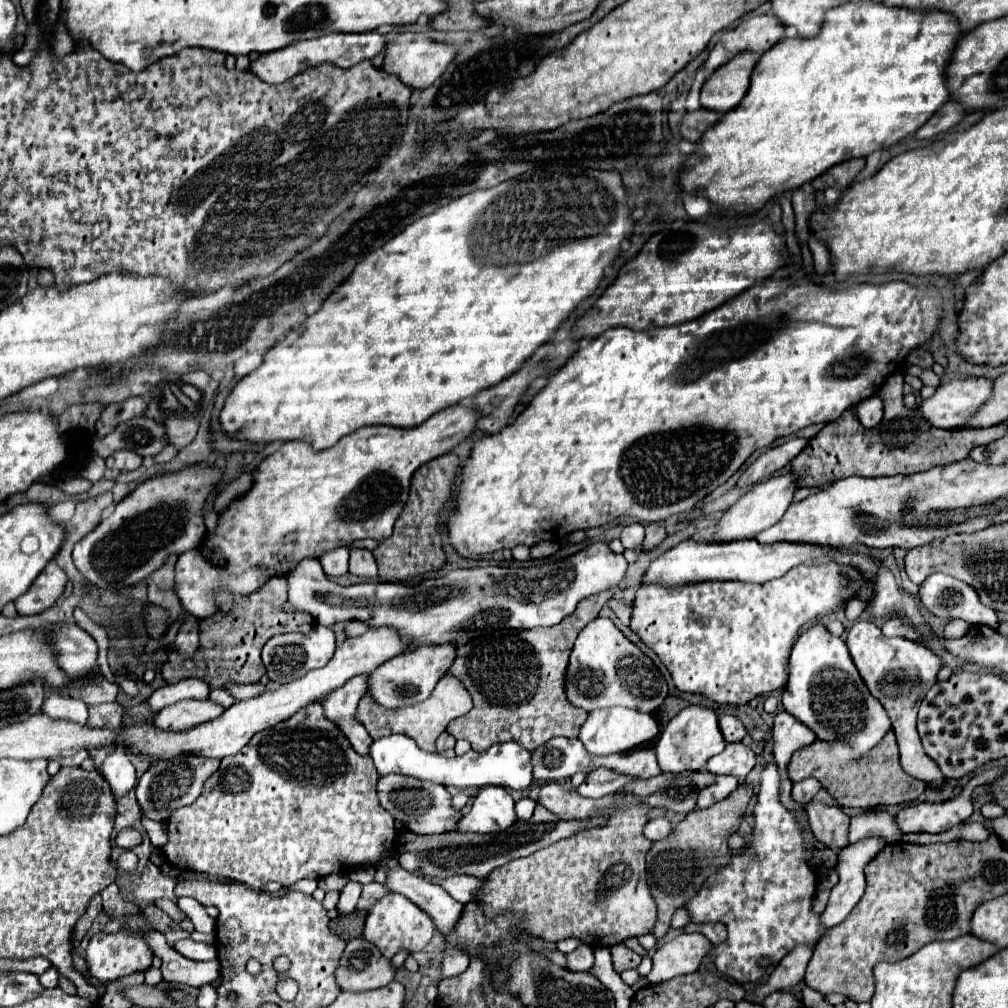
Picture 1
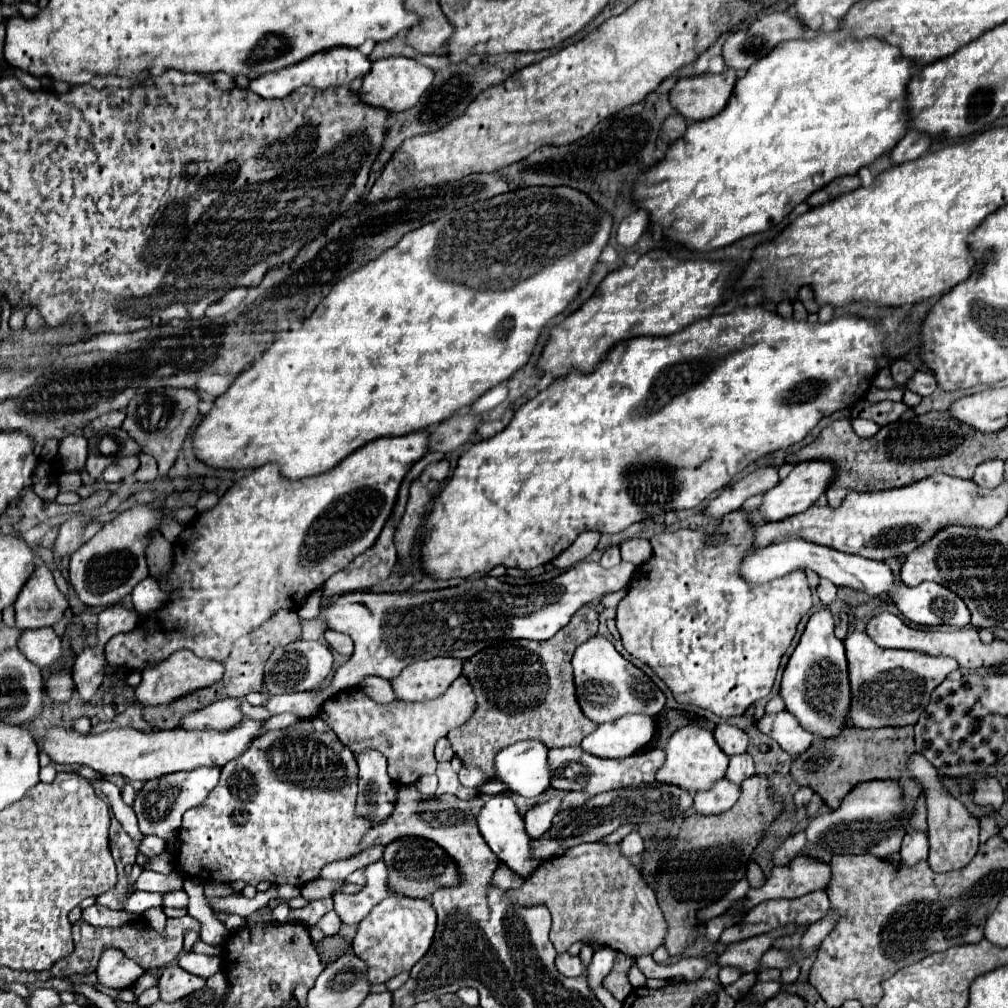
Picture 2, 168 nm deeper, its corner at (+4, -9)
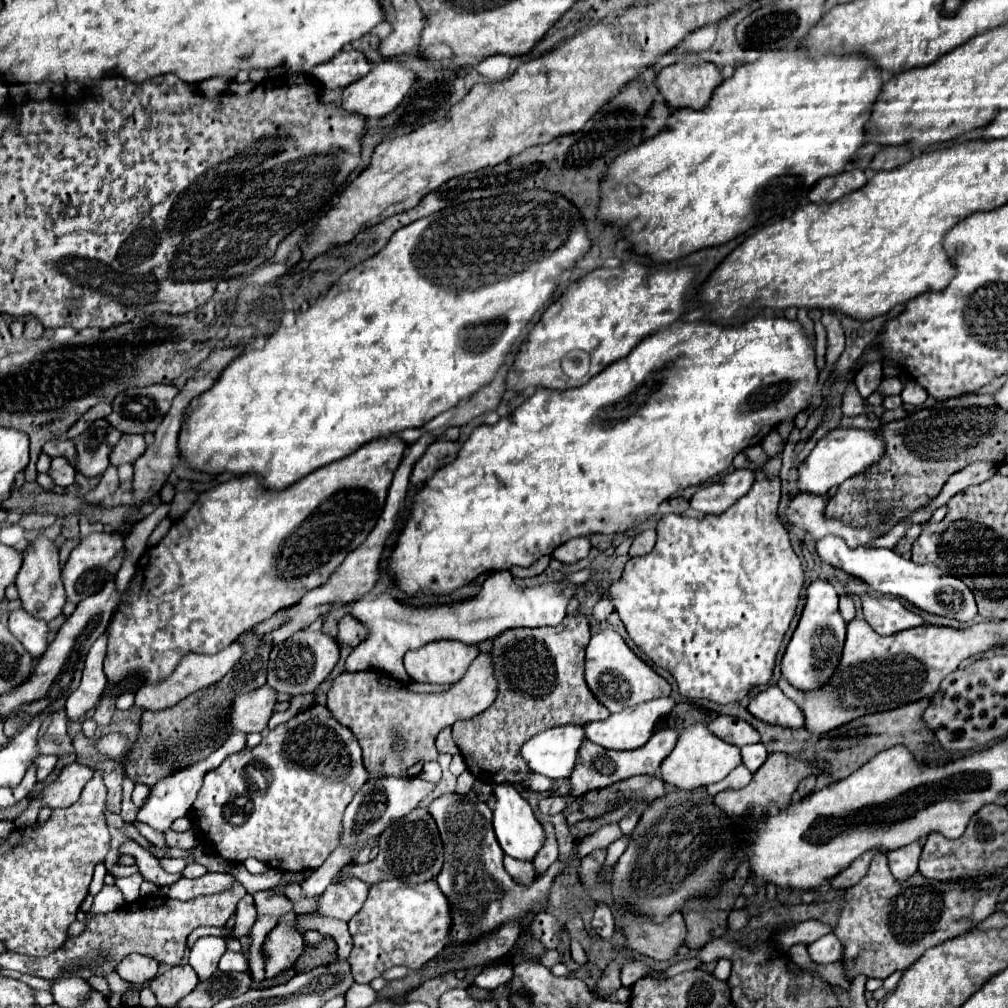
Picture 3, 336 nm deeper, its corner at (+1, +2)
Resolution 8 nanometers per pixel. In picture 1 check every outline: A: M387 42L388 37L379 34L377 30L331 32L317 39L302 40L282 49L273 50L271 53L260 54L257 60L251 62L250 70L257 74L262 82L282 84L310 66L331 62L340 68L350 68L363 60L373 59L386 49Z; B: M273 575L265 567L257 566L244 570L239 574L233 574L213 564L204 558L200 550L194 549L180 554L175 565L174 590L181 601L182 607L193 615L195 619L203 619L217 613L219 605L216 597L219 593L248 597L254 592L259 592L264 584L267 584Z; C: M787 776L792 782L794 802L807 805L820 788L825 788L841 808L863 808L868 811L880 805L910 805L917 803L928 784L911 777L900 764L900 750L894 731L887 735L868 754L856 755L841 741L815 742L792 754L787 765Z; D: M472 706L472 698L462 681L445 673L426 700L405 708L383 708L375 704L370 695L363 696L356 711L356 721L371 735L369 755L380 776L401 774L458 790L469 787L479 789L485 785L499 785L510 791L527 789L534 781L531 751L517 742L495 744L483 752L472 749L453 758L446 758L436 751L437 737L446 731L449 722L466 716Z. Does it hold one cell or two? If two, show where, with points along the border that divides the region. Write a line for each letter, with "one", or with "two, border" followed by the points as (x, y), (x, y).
A: one
B: one
C: two, border (792, 783), (806, 777), (813, 777), (822, 786)
D: two, border (372, 739), (386, 736), (390, 733), (402, 733), (410, 737), (423, 749), (435, 751)

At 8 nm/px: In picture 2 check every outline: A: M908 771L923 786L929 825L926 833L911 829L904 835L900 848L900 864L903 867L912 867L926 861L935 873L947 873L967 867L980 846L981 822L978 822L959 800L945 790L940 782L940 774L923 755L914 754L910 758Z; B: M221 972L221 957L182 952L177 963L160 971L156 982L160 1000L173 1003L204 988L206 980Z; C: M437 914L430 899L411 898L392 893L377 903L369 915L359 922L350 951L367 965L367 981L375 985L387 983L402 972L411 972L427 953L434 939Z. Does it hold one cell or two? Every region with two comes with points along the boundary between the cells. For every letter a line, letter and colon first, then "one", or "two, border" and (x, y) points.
A: two, border (926, 831), (928, 845), (926, 860)
B: two, border (177, 962), (188, 972), (205, 980)
C: one

